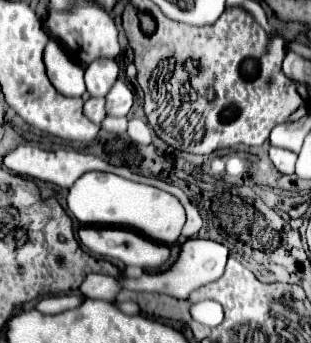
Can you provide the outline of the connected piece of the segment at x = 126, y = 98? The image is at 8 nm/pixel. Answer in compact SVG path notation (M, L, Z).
M117 81L111 91L105 95L105 109L107 109L107 115L111 117L125 117L133 105L133 93L131 89L123 83L123 81Z

